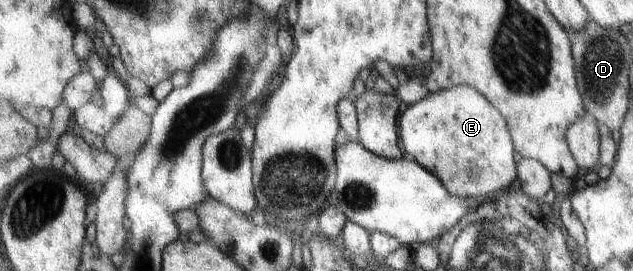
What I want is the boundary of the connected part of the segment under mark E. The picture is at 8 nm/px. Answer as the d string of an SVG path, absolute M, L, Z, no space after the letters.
M471 86L430 92L417 103L407 105L399 127L405 151L434 173L457 197L487 200L493 193L511 189L518 179L517 149L507 120Z

